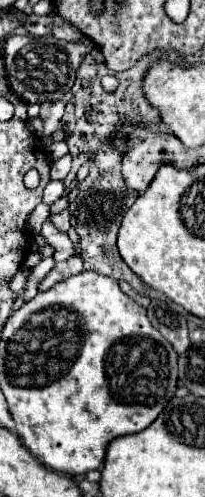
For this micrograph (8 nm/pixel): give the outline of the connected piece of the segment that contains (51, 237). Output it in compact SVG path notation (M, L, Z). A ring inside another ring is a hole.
M48 219L42 225L42 235L56 249L54 251L54 259L56 261L66 261L66 259L70 259L76 253L76 245L70 241L70 237L66 233L58 231Z

